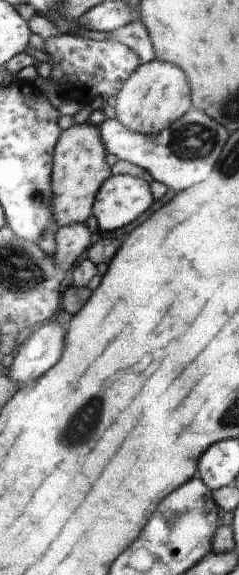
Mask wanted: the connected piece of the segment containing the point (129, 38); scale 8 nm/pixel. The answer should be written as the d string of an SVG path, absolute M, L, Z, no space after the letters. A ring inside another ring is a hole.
M139 20L129 22L124 27L112 31L110 33L110 40L115 40L115 42L131 48L139 56L142 64L156 60L149 32L147 32L147 28L145 28L143 22Z

